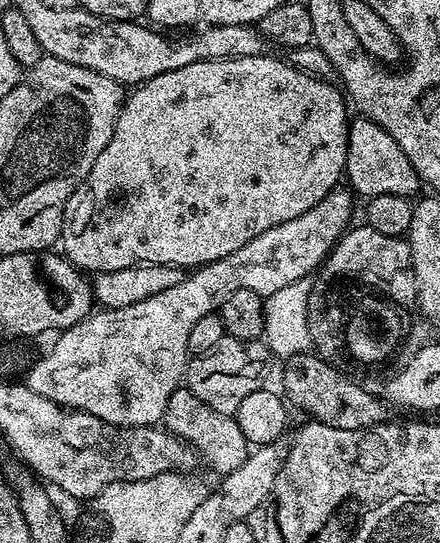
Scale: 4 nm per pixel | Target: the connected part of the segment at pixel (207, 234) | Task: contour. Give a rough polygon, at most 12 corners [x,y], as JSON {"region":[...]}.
{"region":[[265,54],[133,87],[68,199],[88,274],[195,270],[344,176],[350,108]]}

